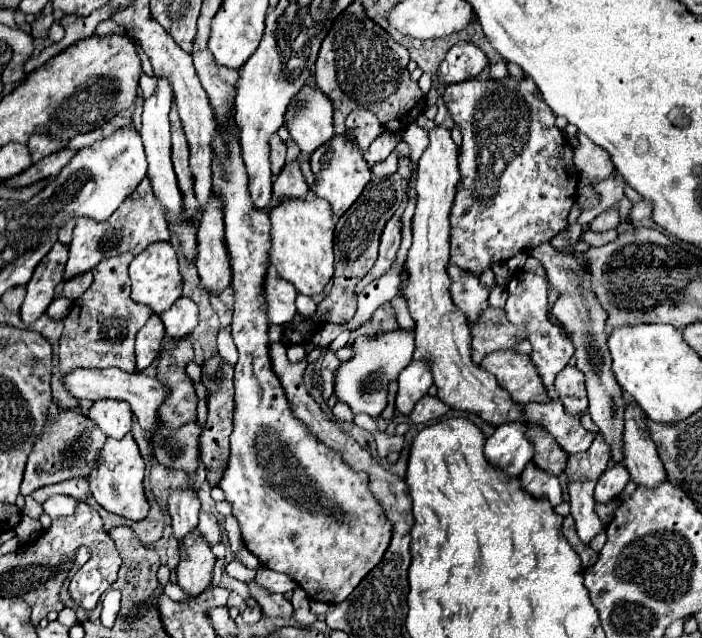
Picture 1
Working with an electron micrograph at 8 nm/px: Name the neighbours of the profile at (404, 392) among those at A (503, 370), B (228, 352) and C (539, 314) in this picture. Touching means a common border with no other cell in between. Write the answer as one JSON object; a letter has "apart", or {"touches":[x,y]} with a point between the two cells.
{"A":"apart","B":"apart","C":"apart"}

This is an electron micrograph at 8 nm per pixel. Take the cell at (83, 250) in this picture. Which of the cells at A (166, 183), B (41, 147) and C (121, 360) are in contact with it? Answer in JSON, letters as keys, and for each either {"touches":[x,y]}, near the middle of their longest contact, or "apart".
{"A":{"touches":[158,202]},"B":"apart","C":{"touches":[115,255]}}

